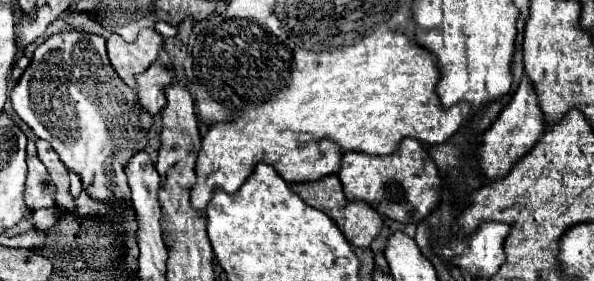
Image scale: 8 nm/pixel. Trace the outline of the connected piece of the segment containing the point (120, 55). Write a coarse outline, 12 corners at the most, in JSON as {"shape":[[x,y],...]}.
{"shape":[[141,30],[133,44],[107,40],[115,72],[133,90],[135,76],[159,58],[163,36]]}

